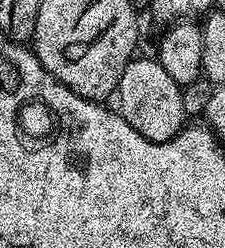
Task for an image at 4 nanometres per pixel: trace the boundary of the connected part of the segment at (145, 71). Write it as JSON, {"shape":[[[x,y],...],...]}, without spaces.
{"shape":[[[134,57],[133,61],[123,68],[123,76],[119,76],[117,93],[115,95],[116,109],[121,118],[152,142],[171,140],[186,125],[187,117],[183,108],[182,87],[157,62],[156,57]]]}

